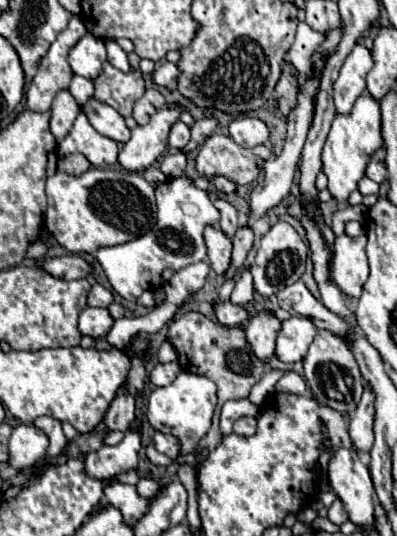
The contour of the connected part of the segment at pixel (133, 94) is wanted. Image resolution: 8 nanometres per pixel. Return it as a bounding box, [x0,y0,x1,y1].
[93,53,145,117]

